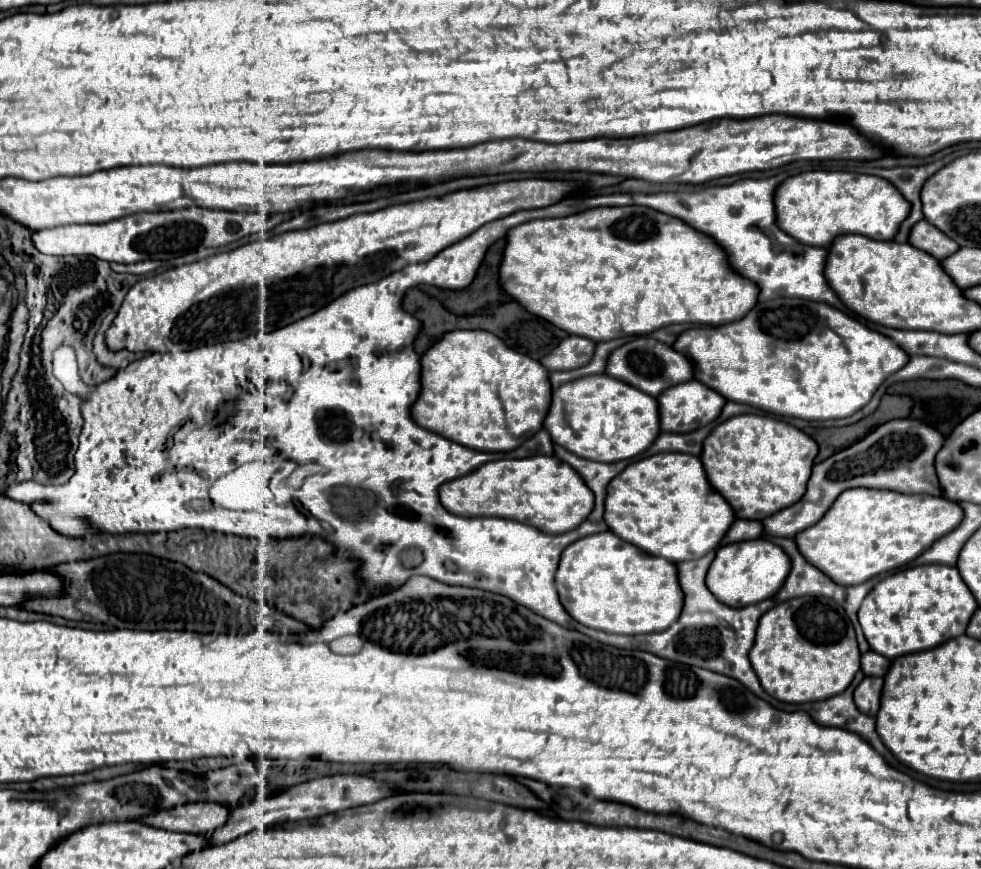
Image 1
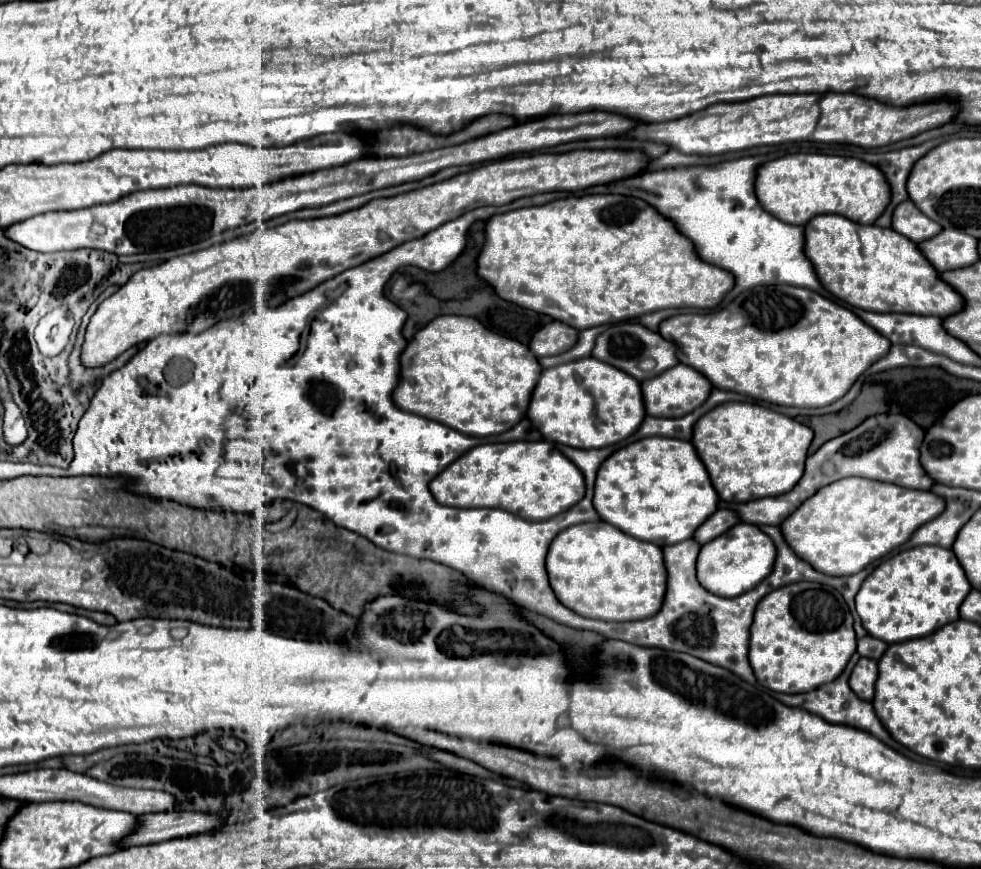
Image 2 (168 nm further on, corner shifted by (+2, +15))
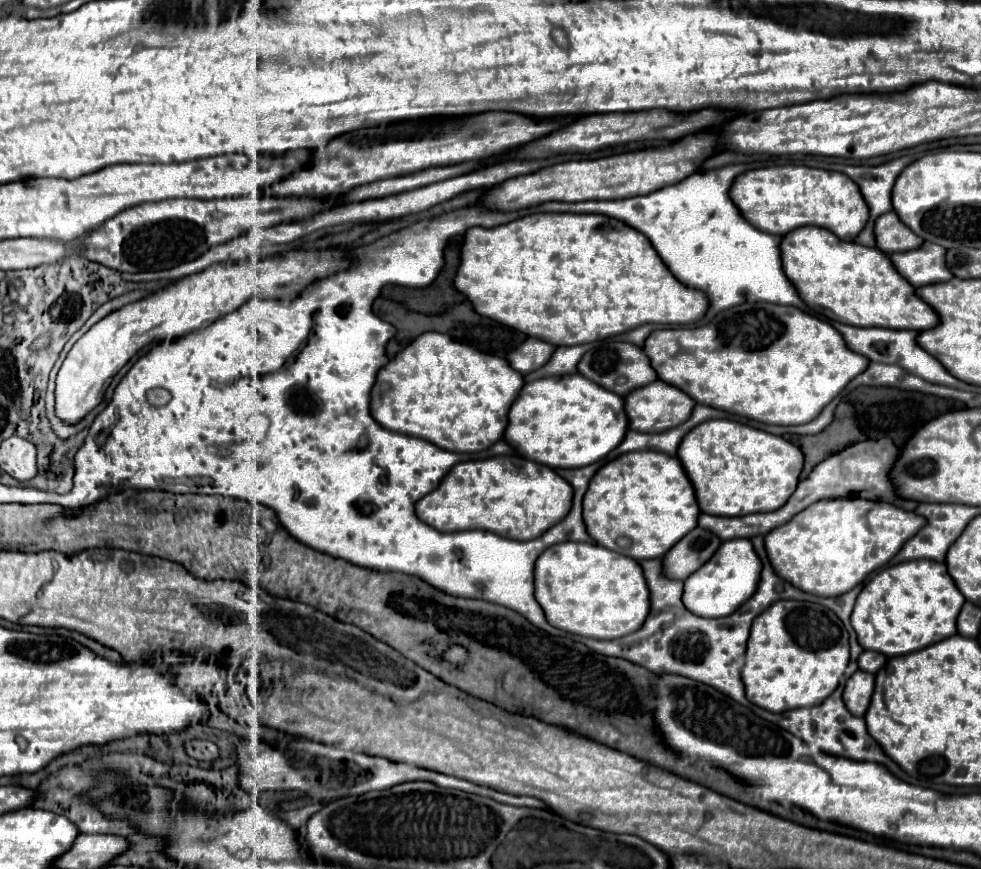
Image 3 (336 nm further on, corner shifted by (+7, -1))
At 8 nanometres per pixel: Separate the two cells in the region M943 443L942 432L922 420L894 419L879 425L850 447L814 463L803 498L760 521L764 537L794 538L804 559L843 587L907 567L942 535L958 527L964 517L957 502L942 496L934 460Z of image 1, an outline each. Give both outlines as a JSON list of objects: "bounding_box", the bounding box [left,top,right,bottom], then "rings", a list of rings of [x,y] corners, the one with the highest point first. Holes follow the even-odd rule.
[{"bounding_box":[760,419,943,538],"rings":[[[894,419],[879,425],[850,447],[837,451],[825,461],[814,463],[803,498],[760,521],[764,537],[795,538],[795,535],[807,530],[807,527],[818,523],[837,496],[847,489],[863,487],[908,495],[942,496],[934,460],[943,443],[942,432],[922,420]]]},{"bounding_box":[795,487,963,587],"rings":[[[857,487],[837,496],[823,518],[795,535],[799,553],[843,587],[859,585],[883,572],[907,567],[942,535],[958,527],[963,509],[945,497]]]}]

